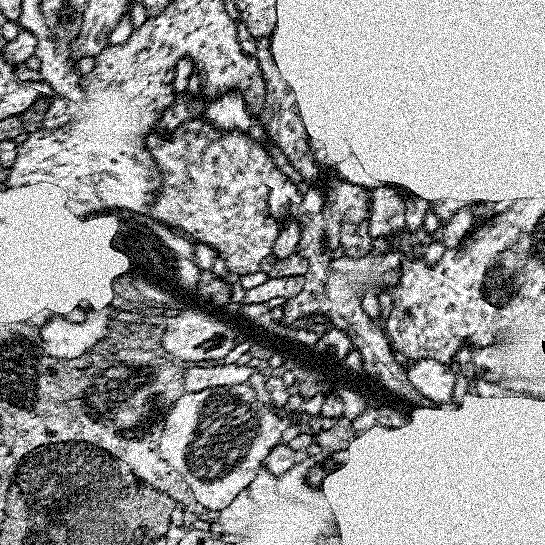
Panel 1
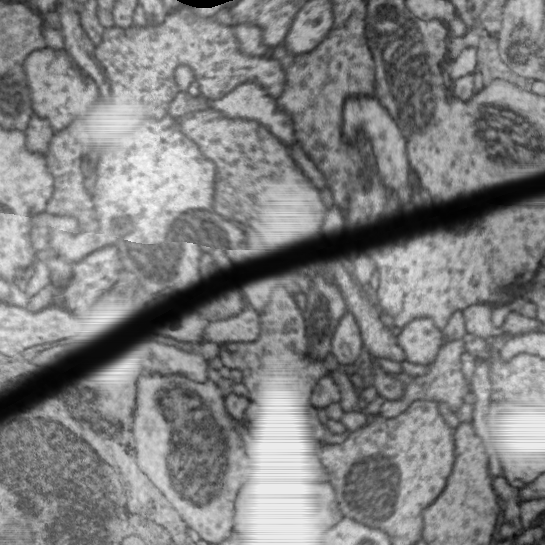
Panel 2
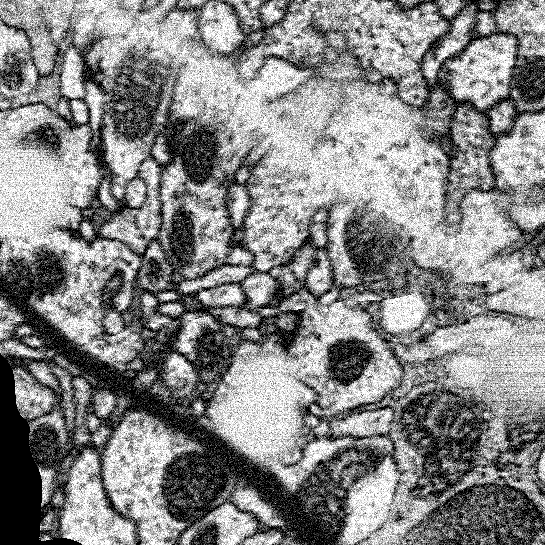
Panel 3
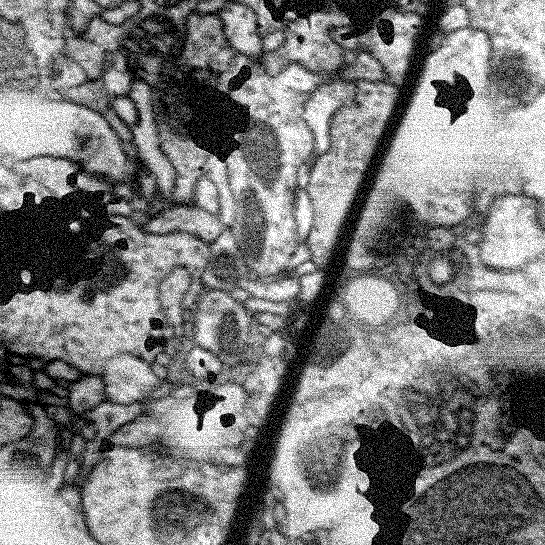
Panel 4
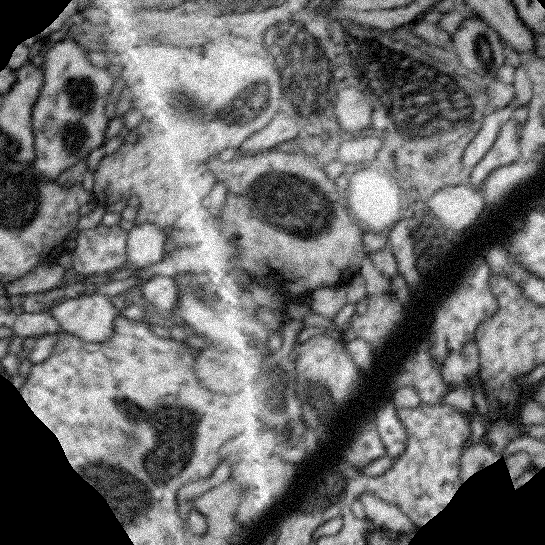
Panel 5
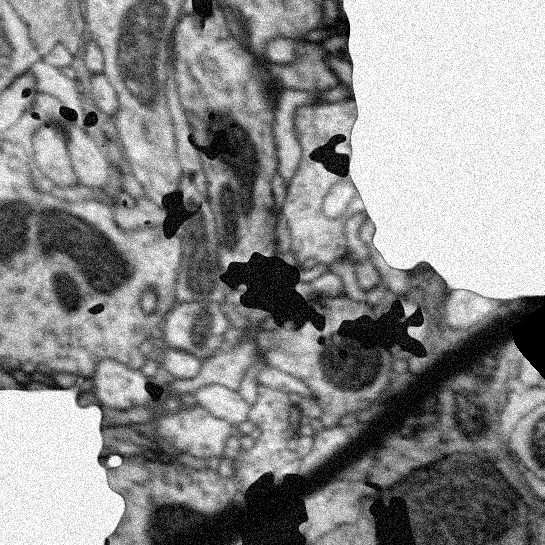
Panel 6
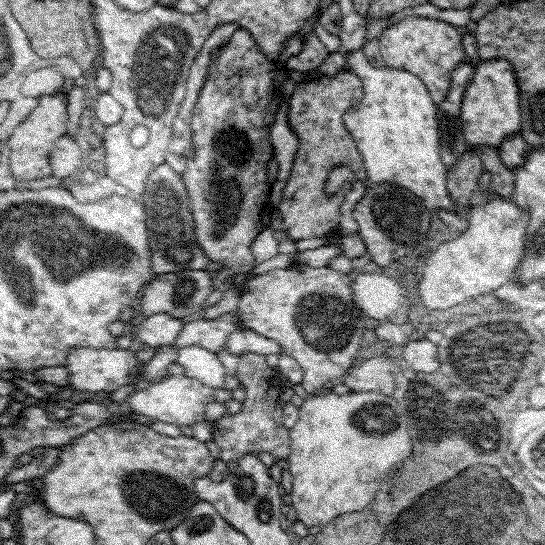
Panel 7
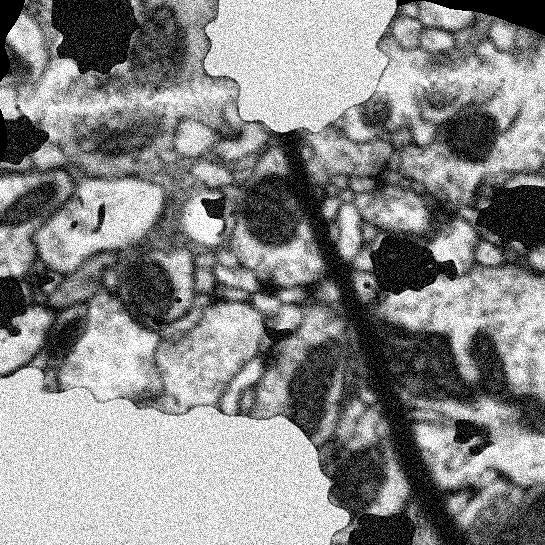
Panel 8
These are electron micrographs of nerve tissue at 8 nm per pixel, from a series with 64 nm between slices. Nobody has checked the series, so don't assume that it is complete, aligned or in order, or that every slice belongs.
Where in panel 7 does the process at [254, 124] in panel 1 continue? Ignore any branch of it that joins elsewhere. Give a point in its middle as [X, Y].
[285, 144]

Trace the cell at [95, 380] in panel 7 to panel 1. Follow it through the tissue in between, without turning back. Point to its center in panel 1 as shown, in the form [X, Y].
[433, 382]

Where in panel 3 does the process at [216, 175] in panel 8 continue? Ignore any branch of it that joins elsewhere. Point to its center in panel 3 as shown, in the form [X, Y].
[488, 332]

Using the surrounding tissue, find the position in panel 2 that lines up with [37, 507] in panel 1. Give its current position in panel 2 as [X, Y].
[16, 491]

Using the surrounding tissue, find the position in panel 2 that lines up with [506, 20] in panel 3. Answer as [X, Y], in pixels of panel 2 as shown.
[39, 40]

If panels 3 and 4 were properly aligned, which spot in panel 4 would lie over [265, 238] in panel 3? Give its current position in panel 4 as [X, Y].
[324, 237]

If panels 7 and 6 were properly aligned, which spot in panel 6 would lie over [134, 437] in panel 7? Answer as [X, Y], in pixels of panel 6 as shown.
[163, 469]

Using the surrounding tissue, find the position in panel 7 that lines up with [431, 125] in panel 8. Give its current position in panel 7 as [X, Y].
[201, 495]

